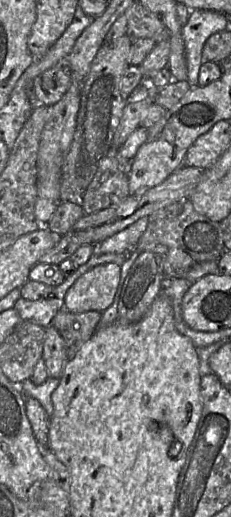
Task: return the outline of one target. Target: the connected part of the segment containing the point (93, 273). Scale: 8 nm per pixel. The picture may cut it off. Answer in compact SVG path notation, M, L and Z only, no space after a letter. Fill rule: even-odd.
M115 263L95 266L67 290L64 309L72 313L104 312L114 301L121 267Z

